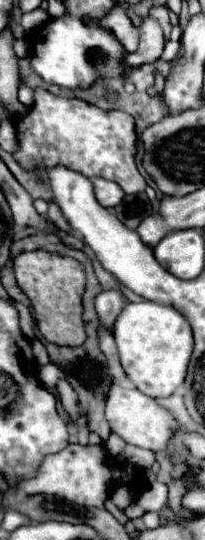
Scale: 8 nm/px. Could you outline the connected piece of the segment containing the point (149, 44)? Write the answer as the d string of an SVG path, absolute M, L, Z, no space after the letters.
M144 17L140 23L140 53L128 53L126 65L128 67L138 67L142 63L156 61L162 55L164 49L164 33L160 23L154 17Z

